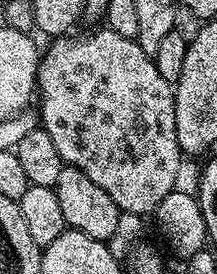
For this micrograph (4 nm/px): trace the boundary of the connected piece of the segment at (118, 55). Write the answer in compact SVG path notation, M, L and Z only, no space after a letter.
M100 27L96 33L87 33L84 37L75 37L76 35L64 35L56 37L50 42L51 46L45 49L39 63L39 76L37 78L37 117L41 122L41 127L49 131L53 143L57 147L57 152L61 154L64 165L72 165L74 169L80 169L124 214L127 213L147 213L154 214L155 208L171 192L177 189L175 180L179 177L179 160L181 154L179 144L177 143L177 131L175 130L175 91L172 82L161 79L161 73L157 71L152 54L141 51L139 42L133 37L117 35L117 31L106 27Z

